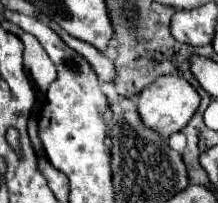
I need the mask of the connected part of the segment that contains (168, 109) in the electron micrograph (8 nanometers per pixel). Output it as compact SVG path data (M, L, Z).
M160 76L152 86L144 88L138 94L138 114L144 126L160 134L164 140L168 140L174 132L180 132L186 128L190 118L194 116L196 108L200 104L198 92L180 76Z

